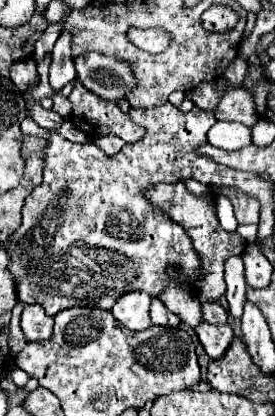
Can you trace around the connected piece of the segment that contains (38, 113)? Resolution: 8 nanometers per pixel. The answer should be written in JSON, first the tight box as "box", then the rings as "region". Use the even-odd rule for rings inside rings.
{"box":[26,102,62,130],"region":[[[26,102],[26,110],[28,110],[28,116],[30,116],[38,126],[42,126],[42,128],[56,130],[56,128],[60,128],[60,124],[62,124],[60,114],[54,114],[54,112],[44,110],[38,102]]]}

